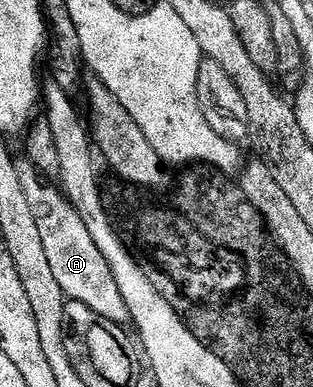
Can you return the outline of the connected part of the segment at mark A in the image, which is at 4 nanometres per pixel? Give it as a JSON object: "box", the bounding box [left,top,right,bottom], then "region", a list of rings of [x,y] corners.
{"box":[16,161,129,323],"region":[[[17,161],[16,168],[18,180],[22,180],[26,200],[42,235],[42,244],[46,247],[46,257],[50,259],[50,268],[54,271],[58,284],[62,284],[65,299],[86,304],[86,308],[98,312],[98,316],[111,322],[127,323],[129,316],[126,300],[122,300],[122,292],[118,292],[118,284],[114,284],[114,272],[110,272],[110,264],[106,264],[102,252],[98,252],[98,244],[90,240],[90,232],[86,232],[82,216],[78,216],[67,197],[57,187],[57,191],[52,187],[55,185],[45,181],[32,167],[31,162]]]}

